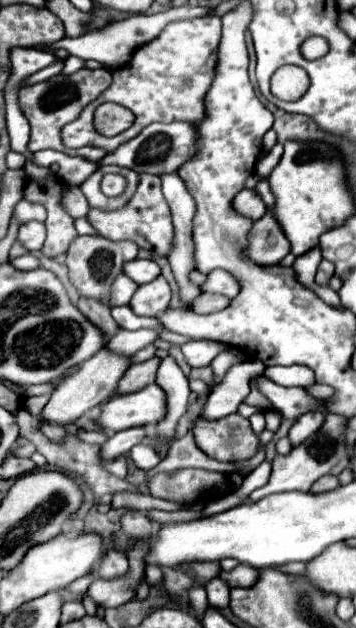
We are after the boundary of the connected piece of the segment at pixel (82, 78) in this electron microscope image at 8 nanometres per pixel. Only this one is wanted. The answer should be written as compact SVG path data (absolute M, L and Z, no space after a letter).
M81 68L81 70L77 70L77 72L69 74L69 76L57 74L57 76L49 78L49 80L45 80L45 82L21 88L19 90L19 106L21 106L21 112L25 114L25 118L31 124L31 140L27 144L29 152L51 148L51 150L59 150L59 152L63 152L67 156L81 156L81 158L91 160L91 162L101 160L105 156L105 152L101 148L89 148L89 146L79 148L79 150L65 148L63 142L61 142L61 126L75 120L79 116L79 112L91 100L95 100L109 84L111 84L111 72L109 70L105 70L105 68L99 68L99 70Z

